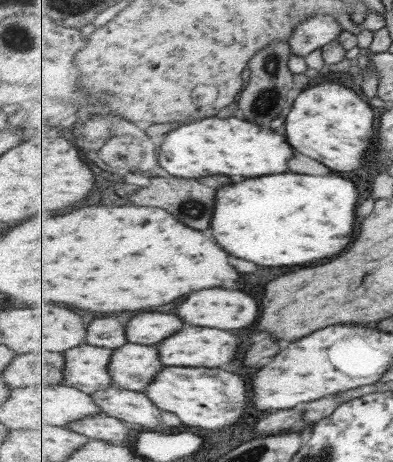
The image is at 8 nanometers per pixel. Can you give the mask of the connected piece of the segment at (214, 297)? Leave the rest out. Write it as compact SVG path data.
M207 288L203 292L195 292L183 304L177 306L177 314L187 324L199 324L209 328L227 328L227 330L243 330L251 326L259 316L259 304L253 296L241 290L225 290L225 288Z

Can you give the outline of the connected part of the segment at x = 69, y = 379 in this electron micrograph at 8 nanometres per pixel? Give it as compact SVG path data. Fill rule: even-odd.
M83 344L69 351L65 351L67 367L63 385L82 389L90 395L115 385L114 377L111 376L111 357L115 350L90 344Z

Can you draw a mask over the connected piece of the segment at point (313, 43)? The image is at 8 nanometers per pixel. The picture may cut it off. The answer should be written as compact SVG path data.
M325 14L311 16L295 28L295 34L291 34L289 40L291 52L308 58L311 53L319 51L325 44L339 40L341 34L343 34L343 26L335 16Z

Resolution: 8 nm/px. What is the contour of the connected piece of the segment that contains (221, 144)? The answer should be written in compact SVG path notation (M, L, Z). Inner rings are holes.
M207 117L207 120L181 124L165 134L160 146L159 165L173 176L188 179L199 179L209 174L253 178L289 172L287 160L293 156L285 136L239 118L221 120Z

